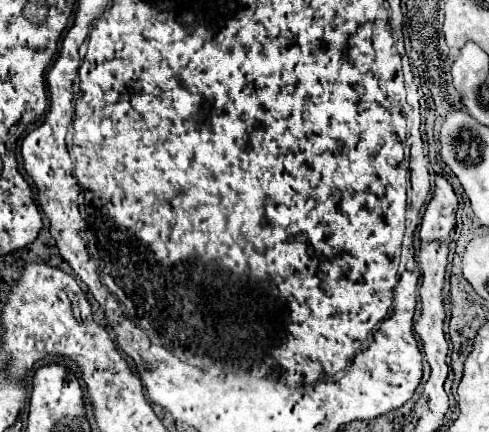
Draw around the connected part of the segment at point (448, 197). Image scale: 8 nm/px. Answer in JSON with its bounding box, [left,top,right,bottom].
[420,174,458,242]

